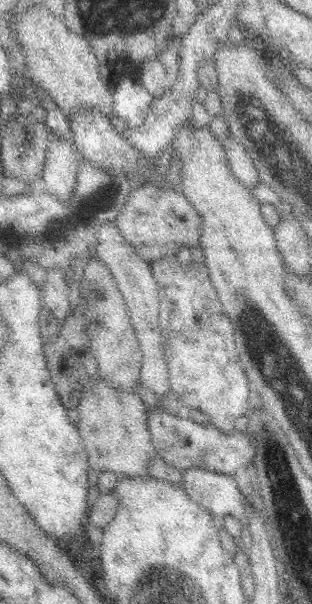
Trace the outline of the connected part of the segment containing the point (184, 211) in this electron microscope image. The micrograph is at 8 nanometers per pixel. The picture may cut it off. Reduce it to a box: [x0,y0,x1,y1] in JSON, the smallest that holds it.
[116,185,200,263]

